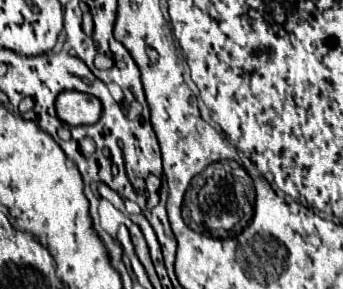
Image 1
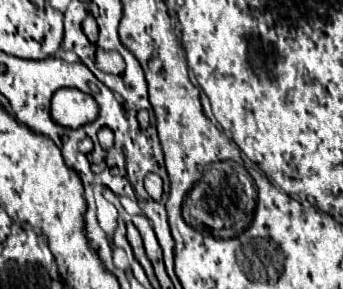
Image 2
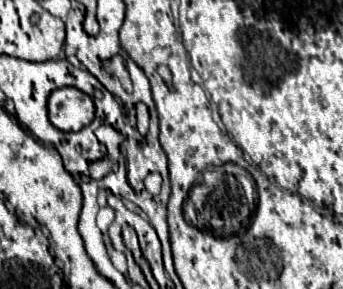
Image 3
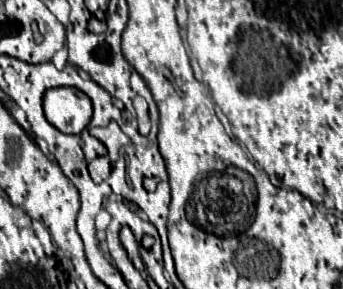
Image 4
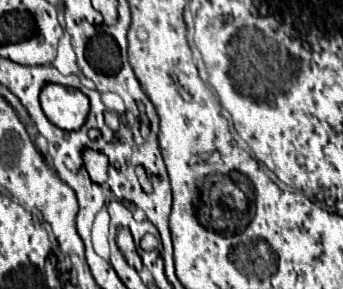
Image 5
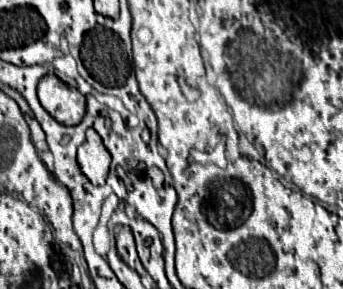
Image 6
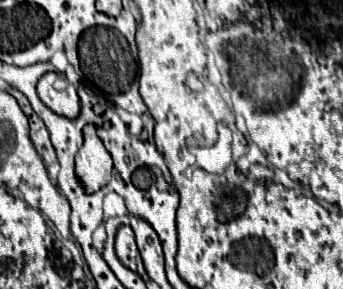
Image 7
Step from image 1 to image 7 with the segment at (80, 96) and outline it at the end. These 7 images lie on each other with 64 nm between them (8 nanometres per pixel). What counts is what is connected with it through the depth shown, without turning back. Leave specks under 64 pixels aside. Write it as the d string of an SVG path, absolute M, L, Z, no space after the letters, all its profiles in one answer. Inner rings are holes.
M48 72L38 80L38 96L56 114L76 118L80 112L76 86L56 72Z

